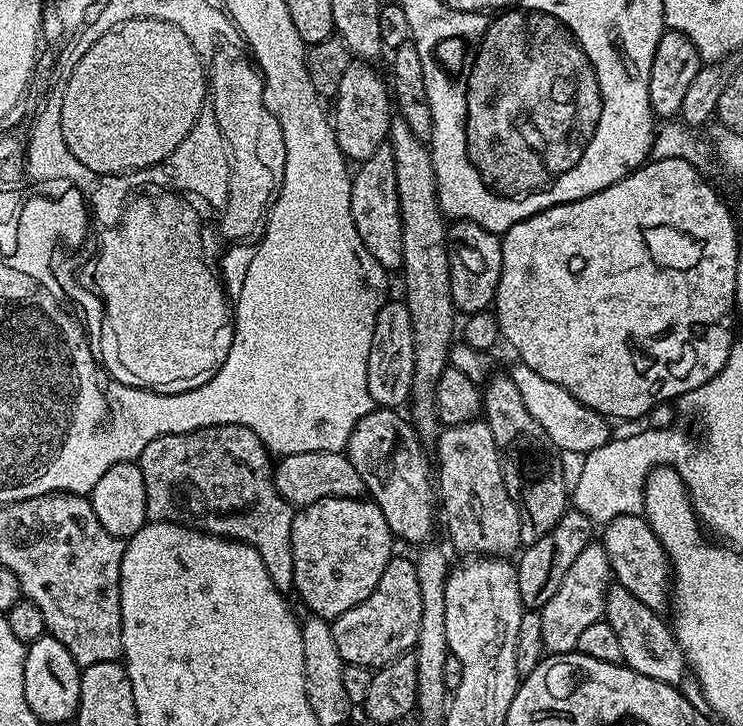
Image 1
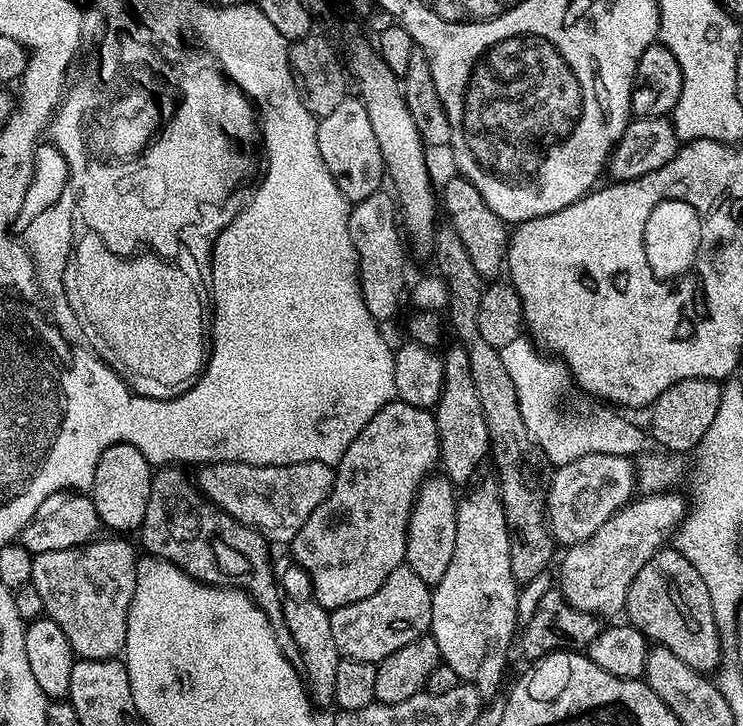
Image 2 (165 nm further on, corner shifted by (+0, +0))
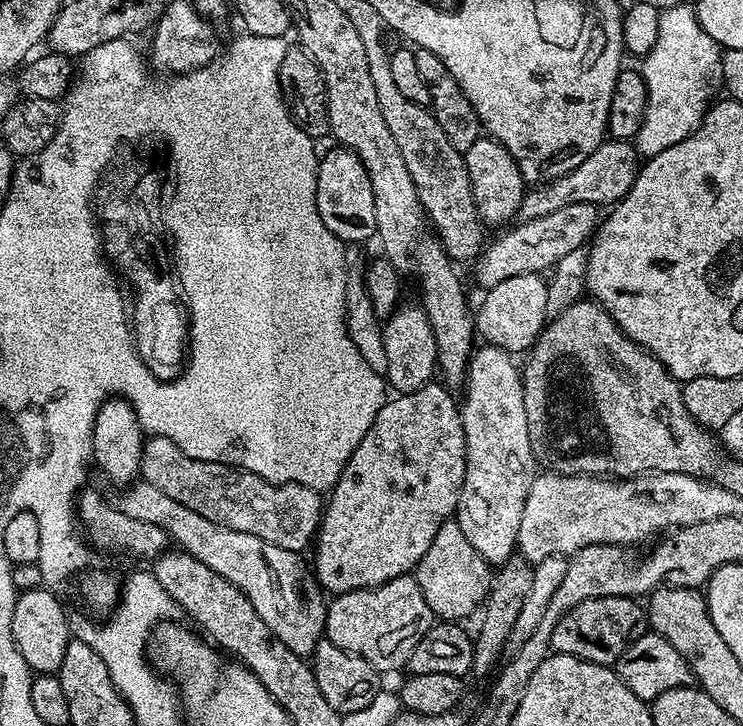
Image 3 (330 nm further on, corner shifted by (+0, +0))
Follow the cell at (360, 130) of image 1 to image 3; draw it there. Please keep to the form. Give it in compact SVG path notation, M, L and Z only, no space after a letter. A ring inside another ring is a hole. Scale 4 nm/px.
M336 146L333 152L319 157L316 166L316 205L326 230L343 240L345 245L360 244L376 236L374 186L370 186L370 174L366 174L362 158L358 158L352 149Z

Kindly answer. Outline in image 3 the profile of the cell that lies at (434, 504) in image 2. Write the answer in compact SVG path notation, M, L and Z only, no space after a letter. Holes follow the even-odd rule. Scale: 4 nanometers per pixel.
M455 518L442 522L430 550L422 554L414 569L426 606L430 606L433 617L444 622L463 621L463 616L472 611L475 613L483 605L492 585L492 573L488 561L474 550L474 546L470 546L470 542L466 542L466 534L462 534L462 526Z

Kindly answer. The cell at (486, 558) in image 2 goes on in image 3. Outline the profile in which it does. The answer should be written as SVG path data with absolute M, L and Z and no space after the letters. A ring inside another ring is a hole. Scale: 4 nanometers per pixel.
M477 347L473 351L472 361L468 363L468 378L462 388L464 400L462 396L460 420L464 424L466 466L454 518L462 526L462 534L466 534L466 542L470 542L470 546L474 546L474 550L478 550L478 554L482 554L482 558L492 566L505 564L517 551L516 539L518 526L522 526L522 506L526 506L526 494L530 494L530 486L538 475L536 455L532 452L526 426L522 372L512 360L515 359L500 348Z

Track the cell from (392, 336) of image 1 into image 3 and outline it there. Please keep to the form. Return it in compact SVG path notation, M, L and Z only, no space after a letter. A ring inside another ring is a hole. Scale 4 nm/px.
M575 204L562 206L562 210L554 210L554 214L546 214L542 218L534 218L509 227L505 236L489 243L475 261L476 280L481 289L487 290L498 286L498 282L506 282L506 278L514 278L514 274L547 273L570 250L585 247L591 241L598 227L598 212L595 204Z

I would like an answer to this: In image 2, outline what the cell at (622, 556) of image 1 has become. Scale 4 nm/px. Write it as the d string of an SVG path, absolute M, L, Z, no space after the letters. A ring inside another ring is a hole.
M675 547L661 548L638 570L638 578L630 582L624 616L627 623L653 643L674 651L692 669L710 674L721 665L724 651L714 622L710 590L706 590L706 582L702 582L698 570Z

